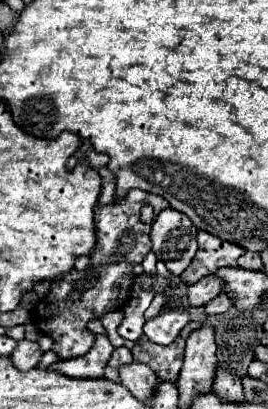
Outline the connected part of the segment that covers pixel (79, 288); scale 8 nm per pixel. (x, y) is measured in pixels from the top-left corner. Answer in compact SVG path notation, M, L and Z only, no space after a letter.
M98 167L98 173L102 177L102 195L96 205L96 247L90 253L92 269L90 267L86 271L72 269L62 279L56 279L52 283L52 293L44 299L44 311L42 311L42 303L40 305L36 303L32 315L36 327L54 339L52 349L58 353L60 359L84 355L92 347L94 335L86 329L86 323L90 319L126 307L130 299L128 281L132 281L132 267L142 263L144 255L152 249L150 225L140 221L140 211L144 205L152 205L156 213L168 207L166 199L146 193L142 189L130 189L128 195L118 201L116 181L112 173L106 167Z

